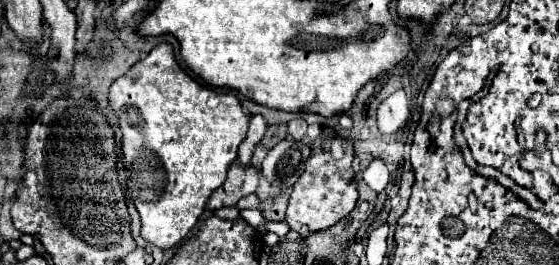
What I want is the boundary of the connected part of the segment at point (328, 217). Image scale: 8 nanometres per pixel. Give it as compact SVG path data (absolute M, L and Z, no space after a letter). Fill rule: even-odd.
M323 133L321 139L317 139L311 145L311 155L305 161L305 171L301 173L299 181L293 185L289 207L287 207L287 223L291 229L295 229L301 235L307 233L317 233L333 227L341 219L345 219L357 205L359 193L357 193L357 179L355 179L355 169L353 169L353 143L343 139L345 149L349 149L341 159L333 159L325 149L323 141L327 135Z

